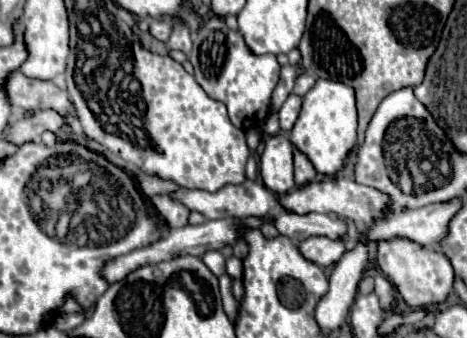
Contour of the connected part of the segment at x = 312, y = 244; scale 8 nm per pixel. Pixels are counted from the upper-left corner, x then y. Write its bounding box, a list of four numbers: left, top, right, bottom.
[298,235,346,267]

